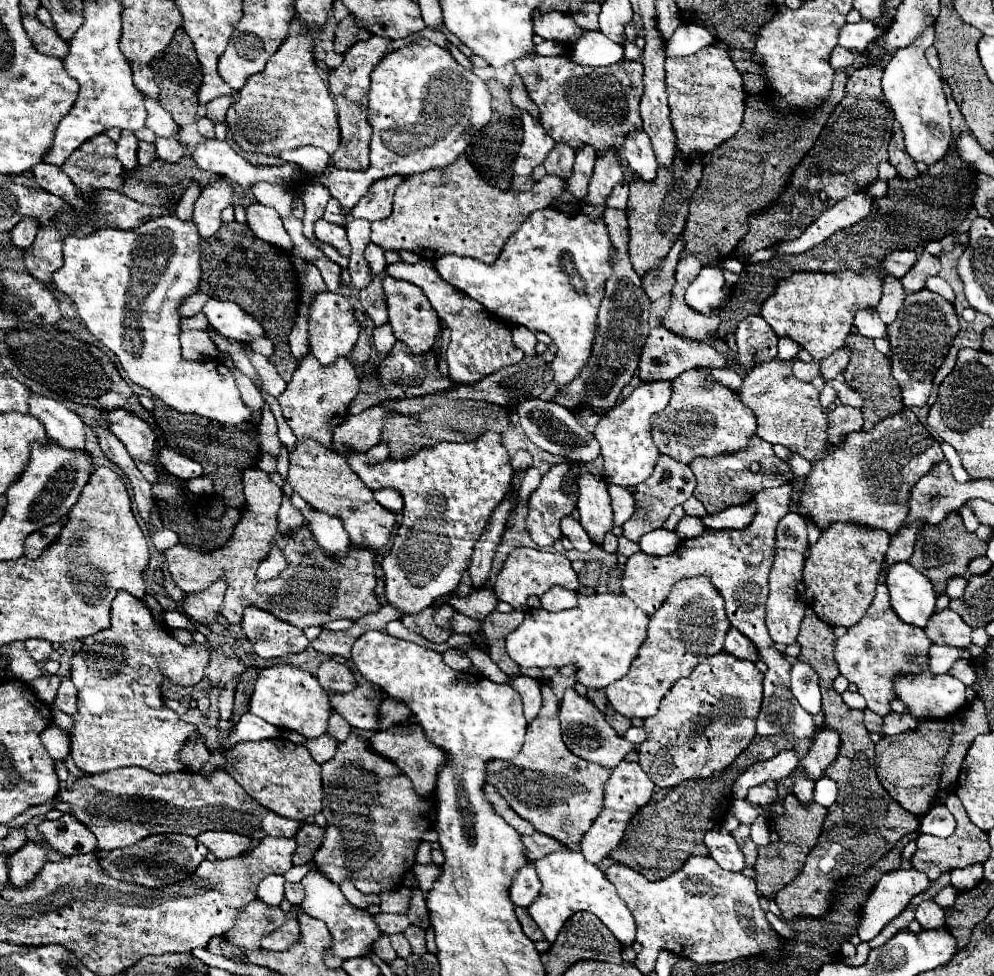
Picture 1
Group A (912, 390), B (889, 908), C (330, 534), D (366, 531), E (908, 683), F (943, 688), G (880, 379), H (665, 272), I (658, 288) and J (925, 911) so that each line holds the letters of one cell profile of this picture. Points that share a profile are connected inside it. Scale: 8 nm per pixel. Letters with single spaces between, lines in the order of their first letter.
A
B
C
D
E F
G
H I
J

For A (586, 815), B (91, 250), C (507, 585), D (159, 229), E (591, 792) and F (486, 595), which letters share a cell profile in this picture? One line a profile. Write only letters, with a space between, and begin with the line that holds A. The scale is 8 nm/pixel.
A E
B D
C
F

